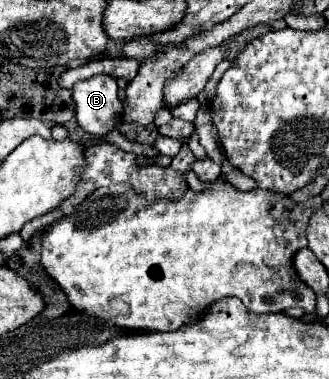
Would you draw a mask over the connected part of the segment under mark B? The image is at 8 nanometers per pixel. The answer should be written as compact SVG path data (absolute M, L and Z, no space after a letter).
M105 74L73 86L75 116L87 134L103 138L117 128L117 116L121 116L121 100L117 90L115 78Z

